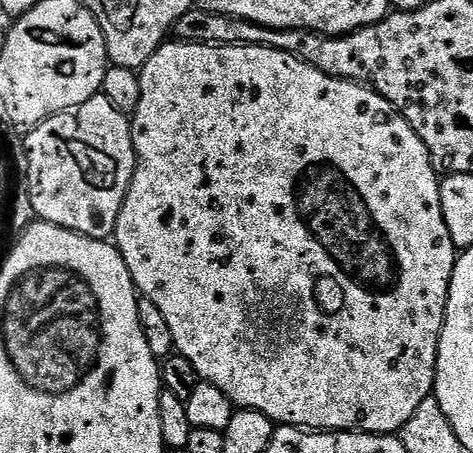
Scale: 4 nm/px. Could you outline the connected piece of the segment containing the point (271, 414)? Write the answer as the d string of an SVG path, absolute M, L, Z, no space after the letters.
M164 42L149 57L149 61L138 72L141 81L141 101L137 101L137 109L130 116L131 136L135 146L135 172L127 190L125 201L121 205L121 213L115 222L113 242L119 248L121 257L133 277L138 294L144 299L153 301L172 334L174 350L183 355L193 365L204 383L217 385L221 393L231 398L236 408L248 411L260 411L269 417L271 422L284 427L314 429L321 431L362 431L364 435L395 435L402 432L403 426L413 417L413 412L421 401L425 401L435 390L435 366L439 356L439 338L443 332L443 320L447 318L447 294L451 288L451 278L455 272L457 249L453 245L453 237L449 237L449 225L445 225L441 213L441 193L439 192L440 176L429 157L429 149L425 149L425 141L417 137L413 125L405 121L405 117L390 103L385 101L372 87L362 83L354 83L351 79L338 79L321 73L311 63L306 63L297 55L288 51L278 51L272 47L249 47L232 45L230 47L210 47L204 43Z

